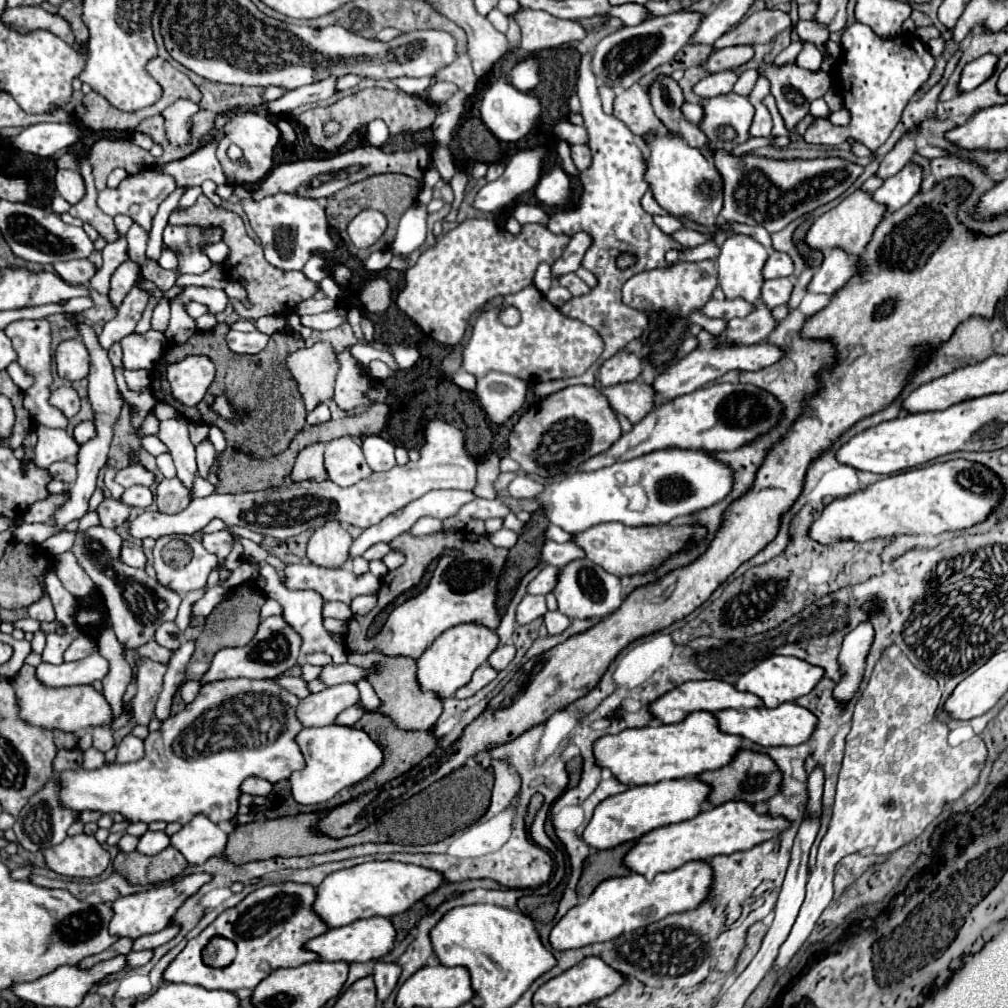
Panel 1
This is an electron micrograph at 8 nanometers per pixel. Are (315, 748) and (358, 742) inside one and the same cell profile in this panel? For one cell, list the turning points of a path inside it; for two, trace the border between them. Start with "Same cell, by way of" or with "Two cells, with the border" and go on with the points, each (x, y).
Same cell, by way of (337, 746)

